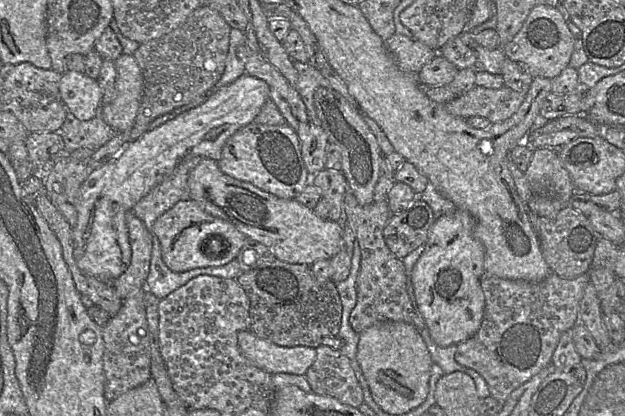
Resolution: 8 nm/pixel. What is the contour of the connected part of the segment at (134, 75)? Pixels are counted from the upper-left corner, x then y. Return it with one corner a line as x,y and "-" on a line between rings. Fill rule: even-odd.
122,54
115,61
116,94
99,115
116,132
127,133
134,125
143,95
144,80
134,55

